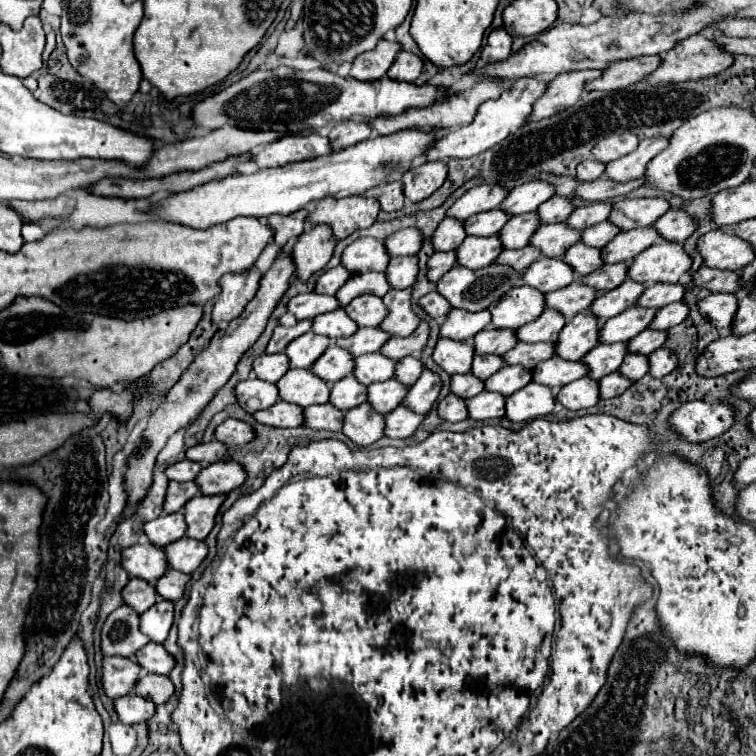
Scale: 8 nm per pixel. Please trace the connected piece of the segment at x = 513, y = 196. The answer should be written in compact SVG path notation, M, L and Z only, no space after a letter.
M526 182L520 186L514 186L508 196L502 200L500 210L506 212L508 216L516 216L516 214L526 214L526 212L534 212L544 200L554 196L554 188L548 182Z

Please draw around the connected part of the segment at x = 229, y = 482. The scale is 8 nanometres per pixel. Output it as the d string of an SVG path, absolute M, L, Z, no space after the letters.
M224 460L214 464L204 464L204 468L198 472L194 480L202 494L214 496L214 494L228 494L230 490L242 486L244 482L244 468L238 462Z

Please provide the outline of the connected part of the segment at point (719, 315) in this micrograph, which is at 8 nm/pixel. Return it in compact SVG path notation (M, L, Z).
M708 294L698 300L698 310L716 328L730 328L732 318L738 310L738 300L734 294Z

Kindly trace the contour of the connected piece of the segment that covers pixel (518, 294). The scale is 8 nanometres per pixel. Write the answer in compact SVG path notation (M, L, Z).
M520 286L508 290L498 304L492 302L488 306L492 314L492 326L494 328L508 328L516 330L532 320L536 320L544 310L544 296L536 294L530 286Z

